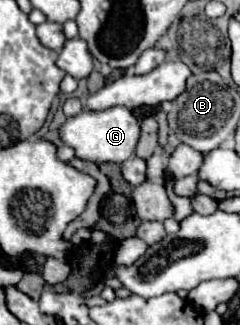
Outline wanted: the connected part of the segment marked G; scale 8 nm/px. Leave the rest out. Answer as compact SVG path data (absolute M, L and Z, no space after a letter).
M110 107L106 111L82 111L76 117L66 119L62 125L62 139L66 145L76 149L76 157L94 163L122 163L132 157L140 137L138 119L126 107Z

